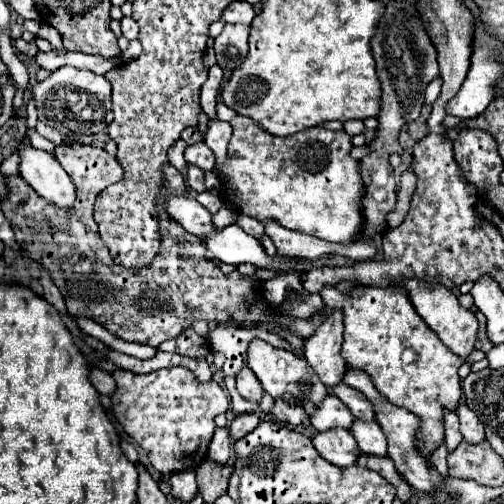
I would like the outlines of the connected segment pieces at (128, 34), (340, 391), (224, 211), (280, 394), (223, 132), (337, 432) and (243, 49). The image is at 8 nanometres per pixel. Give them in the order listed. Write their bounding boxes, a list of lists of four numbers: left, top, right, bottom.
[[120,17,138,39],[332,383,376,421],[214,207,236,229],[248,339,328,405],[204,119,232,165],[312,429,360,467],[214,25,250,71]]

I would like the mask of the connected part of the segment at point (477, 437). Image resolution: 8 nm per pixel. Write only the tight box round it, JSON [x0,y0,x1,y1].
[456,403,486,445]

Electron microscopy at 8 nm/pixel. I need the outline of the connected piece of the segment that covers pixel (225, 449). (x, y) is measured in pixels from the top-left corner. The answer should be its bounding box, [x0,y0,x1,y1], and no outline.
[206,429,230,465]

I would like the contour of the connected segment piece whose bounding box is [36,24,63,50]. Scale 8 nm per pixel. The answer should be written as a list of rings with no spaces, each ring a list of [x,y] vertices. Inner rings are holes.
[[[43,25],[40,31],[36,34],[36,37],[49,41],[54,49],[63,50],[61,35],[58,30],[51,25]]]

